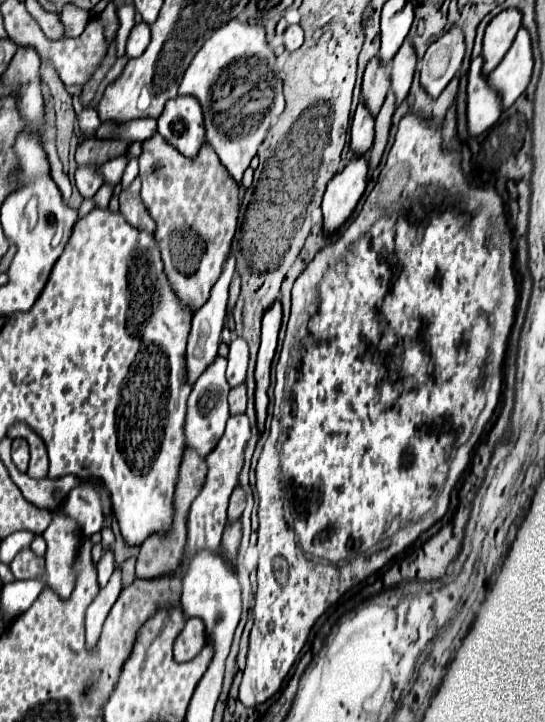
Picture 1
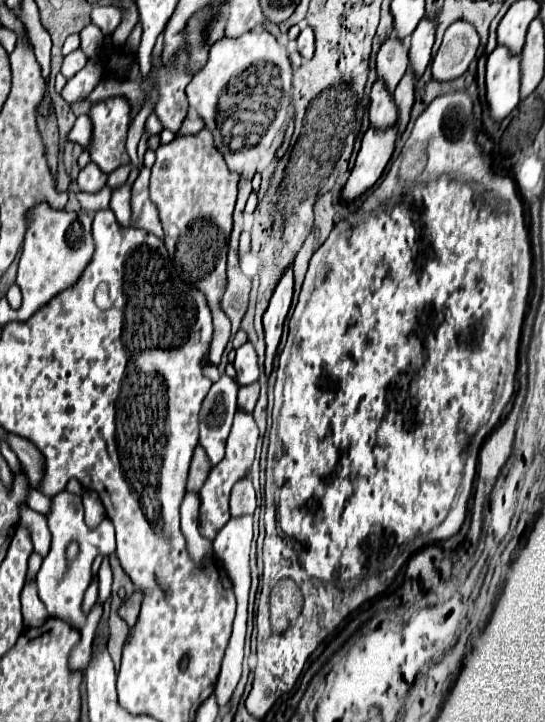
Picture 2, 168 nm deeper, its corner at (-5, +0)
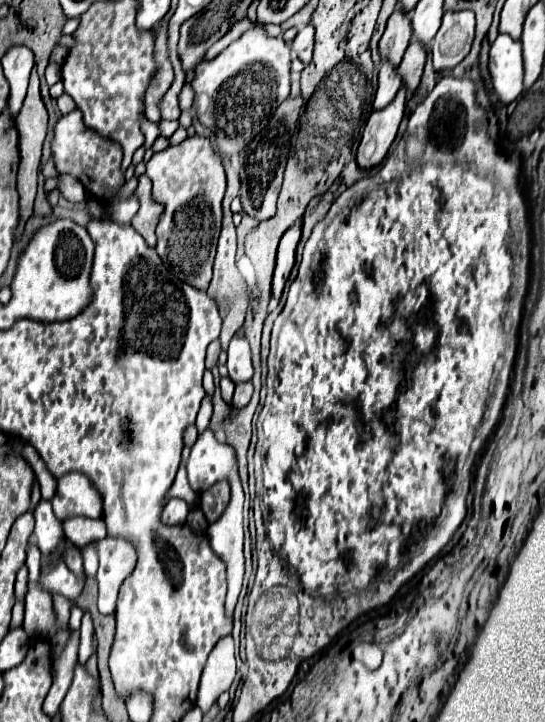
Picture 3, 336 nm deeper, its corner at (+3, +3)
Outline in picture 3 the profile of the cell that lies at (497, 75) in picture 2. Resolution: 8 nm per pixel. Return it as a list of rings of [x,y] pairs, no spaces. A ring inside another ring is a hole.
[[[499,34],[489,52],[489,72],[501,102],[513,102],[523,90],[521,42]]]

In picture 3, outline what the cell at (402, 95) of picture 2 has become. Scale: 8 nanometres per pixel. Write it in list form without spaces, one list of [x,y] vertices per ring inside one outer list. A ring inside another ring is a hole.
[[[411,42],[403,56],[401,66],[397,68],[397,72],[401,72],[401,76],[403,76],[403,84],[407,86],[409,96],[421,82],[425,60],[427,60],[427,46],[421,42]]]

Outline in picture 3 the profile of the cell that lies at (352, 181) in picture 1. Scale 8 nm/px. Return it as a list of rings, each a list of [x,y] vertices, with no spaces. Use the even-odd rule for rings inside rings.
[[[401,86],[401,90],[397,92],[397,96],[389,106],[375,110],[369,116],[369,122],[363,130],[363,138],[357,150],[359,168],[363,170],[373,168],[385,158],[385,154],[389,152],[389,146],[397,136],[403,114],[405,114],[405,86]]]

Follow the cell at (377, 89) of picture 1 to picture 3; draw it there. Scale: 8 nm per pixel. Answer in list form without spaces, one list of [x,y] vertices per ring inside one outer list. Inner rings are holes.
[[[397,4],[395,12],[387,20],[385,34],[379,42],[379,52],[381,52],[383,60],[393,60],[393,64],[399,64],[405,54],[405,48],[409,46],[411,34],[413,34],[411,14],[405,12],[401,8],[401,4]]]

